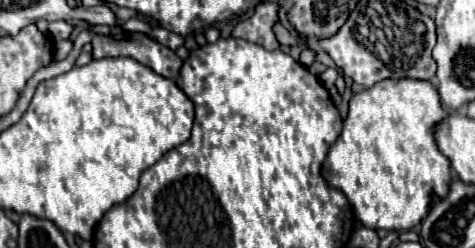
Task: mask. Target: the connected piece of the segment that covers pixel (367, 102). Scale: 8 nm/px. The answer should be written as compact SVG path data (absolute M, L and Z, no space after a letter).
M385 79L375 83L371 89L355 93L349 101L349 113L343 121L339 139L329 147L321 175L329 187L339 189L351 203L357 219L369 229L407 231L417 227L429 211L431 199L437 193L445 197L453 179L449 159L439 151L433 125L447 115L441 105L437 89L429 81L417 79Z

